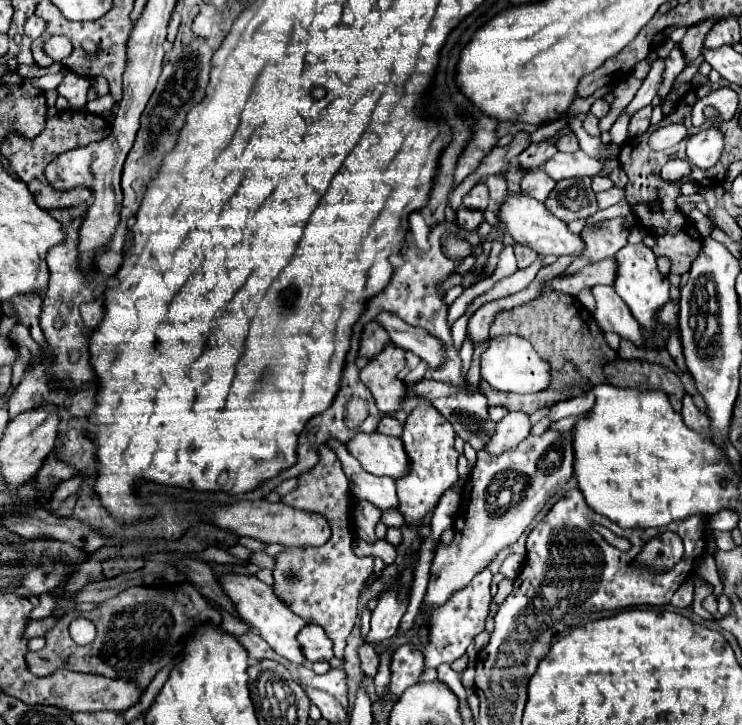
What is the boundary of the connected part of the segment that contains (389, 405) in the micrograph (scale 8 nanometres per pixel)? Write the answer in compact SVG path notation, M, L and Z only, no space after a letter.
M386 344L382 352L374 354L368 364L360 370L360 380L372 392L376 406L382 414L392 414L402 408L402 400L408 390L402 380L398 380L398 372L406 366L406 352L396 344Z

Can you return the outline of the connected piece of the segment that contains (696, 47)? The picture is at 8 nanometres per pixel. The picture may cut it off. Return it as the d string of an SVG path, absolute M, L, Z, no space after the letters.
M702 20L700 24L696 26L690 26L686 36L680 40L680 48L684 50L684 56L686 56L686 62L692 62L694 58L700 56L700 50L702 50L702 42L704 42L704 36L708 34L708 30L714 26L714 22L710 20Z

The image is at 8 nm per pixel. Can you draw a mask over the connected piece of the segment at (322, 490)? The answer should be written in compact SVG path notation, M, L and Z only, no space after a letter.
M328 446L318 448L318 464L298 476L298 486L282 496L282 502L306 512L320 514L328 520L332 536L322 546L306 548L284 548L276 556L274 566L274 594L284 602L294 614L298 614L308 624L318 624L324 628L334 644L334 656L344 658L346 638L356 622L356 602L360 588L368 580L374 568L374 558L358 558L352 552L354 528L350 522L352 492L346 474L342 472L340 460Z

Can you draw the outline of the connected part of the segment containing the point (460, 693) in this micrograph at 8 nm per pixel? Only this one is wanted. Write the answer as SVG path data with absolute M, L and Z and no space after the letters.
M441 664L437 668L438 678L442 680L458 698L467 700L467 693L461 683L461 675L455 672L448 664Z

